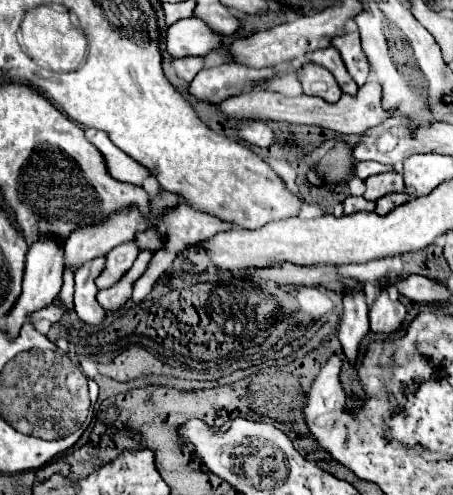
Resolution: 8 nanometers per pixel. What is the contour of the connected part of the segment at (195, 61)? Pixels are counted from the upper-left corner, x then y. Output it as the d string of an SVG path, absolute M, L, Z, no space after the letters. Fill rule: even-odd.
M187 56L187 58L173 58L171 66L175 70L175 74L181 80L191 82L193 76L203 68L203 58L201 56Z

